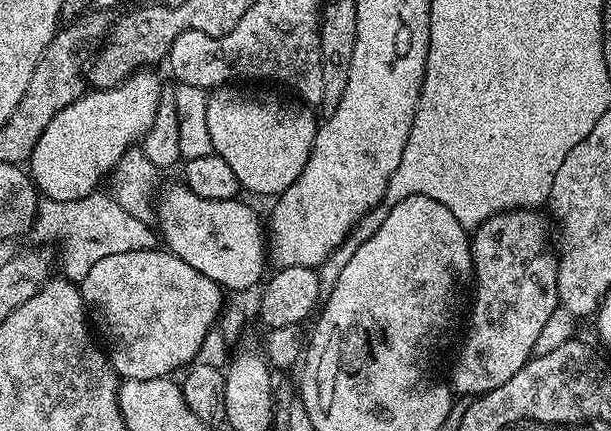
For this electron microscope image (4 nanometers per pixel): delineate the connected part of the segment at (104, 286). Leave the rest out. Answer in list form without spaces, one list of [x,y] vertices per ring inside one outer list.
[[[158,248],[108,255],[79,281],[88,319],[109,343],[109,365],[121,380],[172,377],[192,365],[226,303],[220,284],[187,266],[175,253]]]

